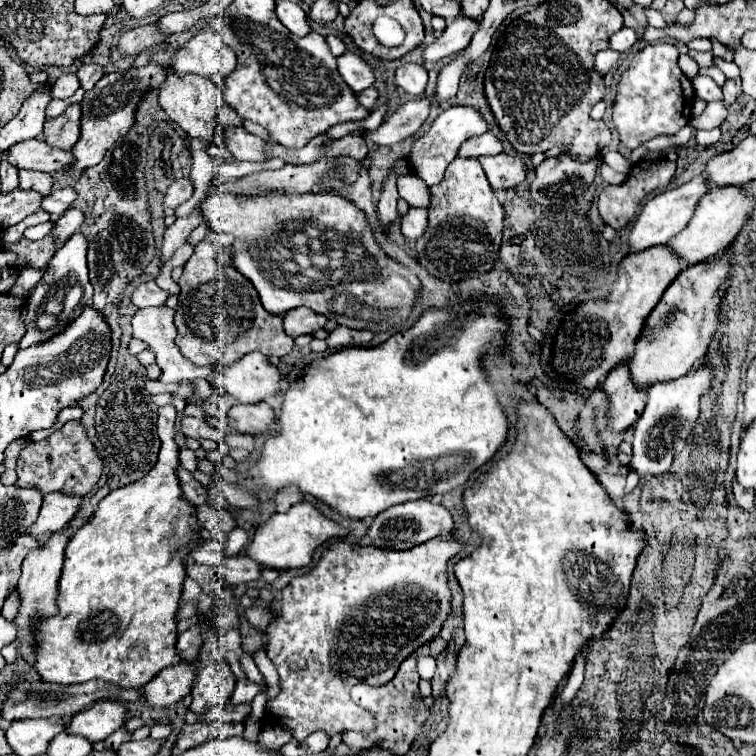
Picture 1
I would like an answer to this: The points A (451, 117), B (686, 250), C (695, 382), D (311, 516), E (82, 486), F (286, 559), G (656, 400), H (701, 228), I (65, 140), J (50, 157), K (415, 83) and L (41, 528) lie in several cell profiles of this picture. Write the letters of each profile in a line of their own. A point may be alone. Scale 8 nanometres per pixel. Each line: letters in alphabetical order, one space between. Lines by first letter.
A
B H
C G
D F
E
I
J
K
L

